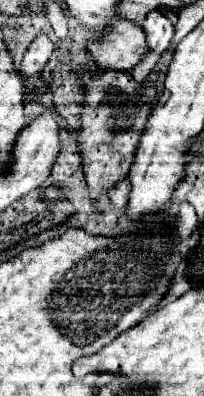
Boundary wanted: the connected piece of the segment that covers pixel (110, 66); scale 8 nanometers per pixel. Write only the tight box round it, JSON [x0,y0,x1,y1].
[87,19,145,71]

